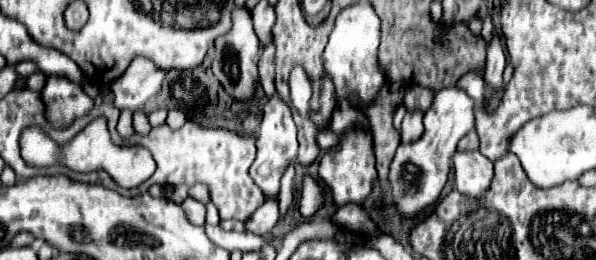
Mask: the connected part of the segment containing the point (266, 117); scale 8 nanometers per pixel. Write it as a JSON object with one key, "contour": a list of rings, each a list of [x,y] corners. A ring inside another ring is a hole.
{"contour":[[[273,93],[273,97],[263,107],[263,121],[257,133],[257,159],[249,171],[253,181],[261,187],[265,195],[279,193],[279,179],[295,155],[297,155],[297,129],[293,123],[291,107],[283,103],[279,93]]]}

